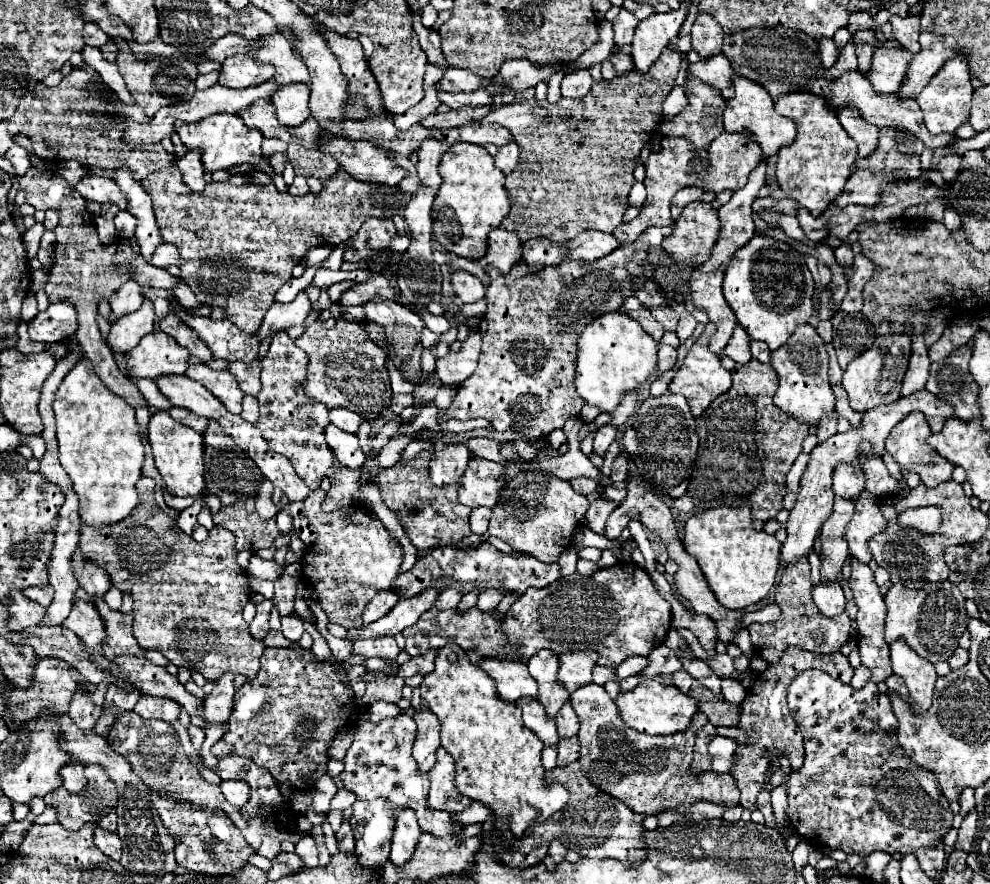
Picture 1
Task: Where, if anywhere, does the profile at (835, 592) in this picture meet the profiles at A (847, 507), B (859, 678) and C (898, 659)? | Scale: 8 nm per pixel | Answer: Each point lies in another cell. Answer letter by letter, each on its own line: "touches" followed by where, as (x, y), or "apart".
A: touches (828, 580)
B: apart
C: apart

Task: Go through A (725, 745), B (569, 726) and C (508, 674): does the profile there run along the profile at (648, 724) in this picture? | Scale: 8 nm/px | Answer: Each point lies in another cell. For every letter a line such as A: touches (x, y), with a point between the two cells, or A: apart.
A: apart
B: apart
C: apart

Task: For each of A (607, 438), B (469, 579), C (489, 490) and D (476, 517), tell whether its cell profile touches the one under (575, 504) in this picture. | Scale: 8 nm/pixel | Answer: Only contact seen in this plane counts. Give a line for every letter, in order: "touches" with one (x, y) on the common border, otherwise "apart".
A: apart
B: touches (538, 559)
C: touches (498, 495)
D: touches (490, 519)

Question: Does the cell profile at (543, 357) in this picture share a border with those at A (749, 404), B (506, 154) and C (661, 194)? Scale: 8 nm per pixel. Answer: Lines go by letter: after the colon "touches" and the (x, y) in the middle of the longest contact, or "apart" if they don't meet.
A: apart
B: apart
C: touches (644, 231)

